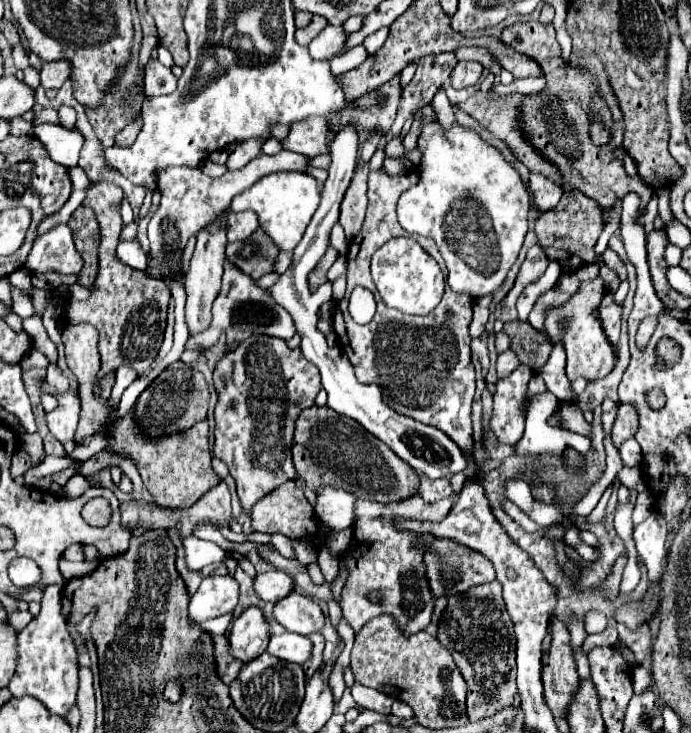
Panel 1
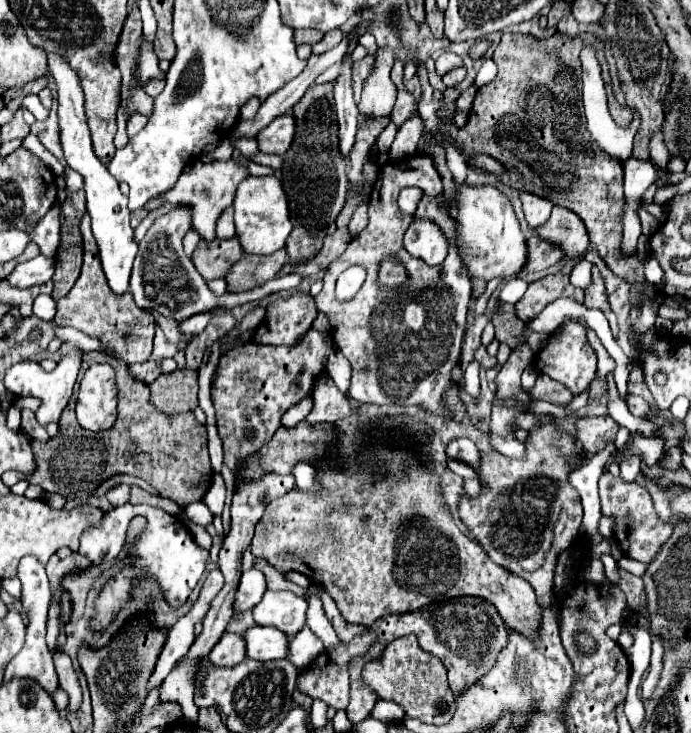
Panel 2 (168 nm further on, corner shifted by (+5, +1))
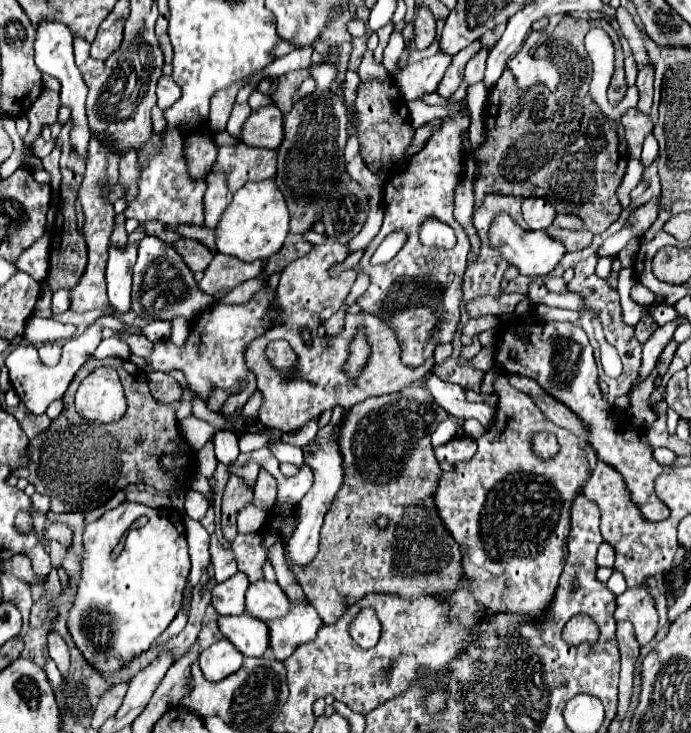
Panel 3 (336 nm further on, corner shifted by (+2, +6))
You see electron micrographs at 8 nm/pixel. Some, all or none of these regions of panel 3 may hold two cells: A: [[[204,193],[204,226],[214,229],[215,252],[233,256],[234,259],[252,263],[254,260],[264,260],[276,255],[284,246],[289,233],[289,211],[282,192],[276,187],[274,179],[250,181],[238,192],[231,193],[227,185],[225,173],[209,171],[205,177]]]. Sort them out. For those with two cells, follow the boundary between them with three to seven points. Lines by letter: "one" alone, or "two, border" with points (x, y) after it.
A: two, border (234, 193), (223, 211), (214, 228)

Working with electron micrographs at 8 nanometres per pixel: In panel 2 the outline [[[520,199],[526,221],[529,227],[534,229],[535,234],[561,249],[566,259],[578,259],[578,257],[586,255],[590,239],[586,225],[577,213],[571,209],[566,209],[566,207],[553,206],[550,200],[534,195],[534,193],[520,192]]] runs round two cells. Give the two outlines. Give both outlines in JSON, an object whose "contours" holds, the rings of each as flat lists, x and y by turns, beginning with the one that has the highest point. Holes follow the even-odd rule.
{"contours":[[[520,192,520,199,529,227,535,228,548,221,553,209,550,200,529,192]],[[553,206,548,221,533,229,543,240,561,249,566,259,578,259,586,255,590,244,586,225,571,209]]]}

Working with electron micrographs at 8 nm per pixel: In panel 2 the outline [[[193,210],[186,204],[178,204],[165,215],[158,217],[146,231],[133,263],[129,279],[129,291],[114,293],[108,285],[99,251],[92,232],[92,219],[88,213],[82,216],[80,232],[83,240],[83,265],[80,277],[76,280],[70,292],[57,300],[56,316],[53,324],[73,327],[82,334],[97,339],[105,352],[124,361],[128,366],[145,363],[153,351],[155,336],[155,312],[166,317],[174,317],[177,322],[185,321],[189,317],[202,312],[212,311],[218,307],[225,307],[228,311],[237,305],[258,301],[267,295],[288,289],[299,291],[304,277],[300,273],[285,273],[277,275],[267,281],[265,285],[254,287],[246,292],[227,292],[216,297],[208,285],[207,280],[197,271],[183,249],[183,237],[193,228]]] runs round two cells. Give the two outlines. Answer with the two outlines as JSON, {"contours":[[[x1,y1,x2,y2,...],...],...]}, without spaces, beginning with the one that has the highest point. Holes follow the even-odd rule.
{"contours":[[[178,204,170,209,165,215,158,217,146,231,133,263,129,279,129,290,131,290,134,302,143,309,157,312,166,317,174,317,177,322,185,321,189,317,202,312,212,311,218,307,225,307,228,311,237,305,258,301,267,295,282,292,288,289,299,291,304,277,300,273,285,273,277,275,274,279,267,281,265,285,254,287,246,292,227,292,219,298,216,297,208,285,207,280,197,271,191,260,183,249,183,237,193,228,193,210,186,204]],[[88,213,84,214,80,221,84,248,80,277,78,277,70,292,62,299,57,300,53,324,73,327,80,330,82,334,97,339,105,352,124,361,128,366,145,363,150,358,151,351,153,351,155,312,143,309,135,303,131,290,119,294,110,289,101,261,99,261,99,251,97,244,95,244,91,221]]]}

